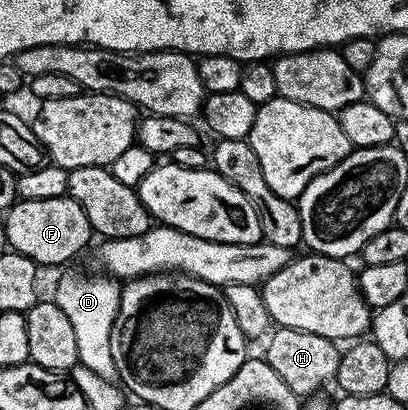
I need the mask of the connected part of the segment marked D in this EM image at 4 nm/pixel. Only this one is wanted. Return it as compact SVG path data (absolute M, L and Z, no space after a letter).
M66 273L58 281L52 293L52 299L64 311L76 334L76 351L78 365L81 368L100 375L100 379L117 382L118 372L112 359L112 323L116 323L116 311L120 307L122 285L109 276L77 277L74 273Z

